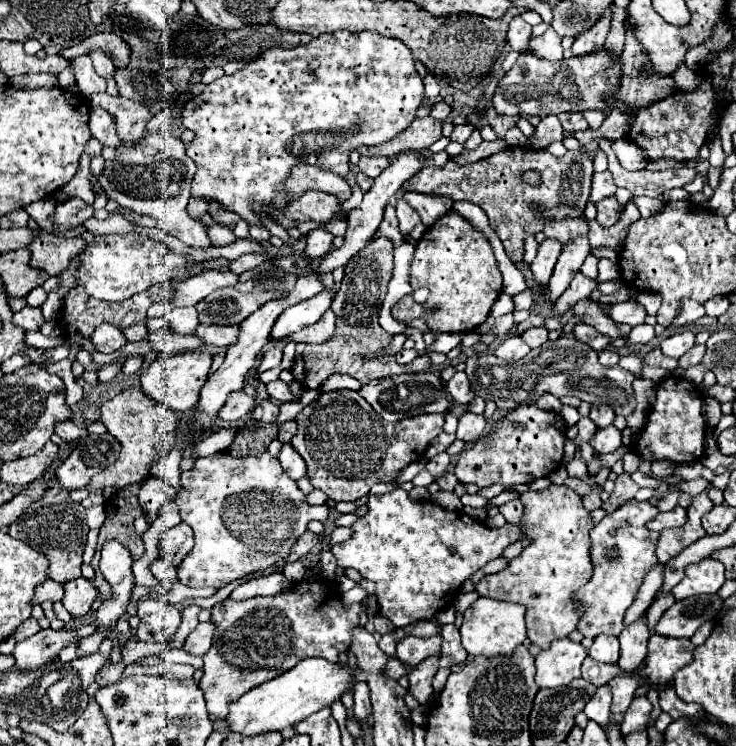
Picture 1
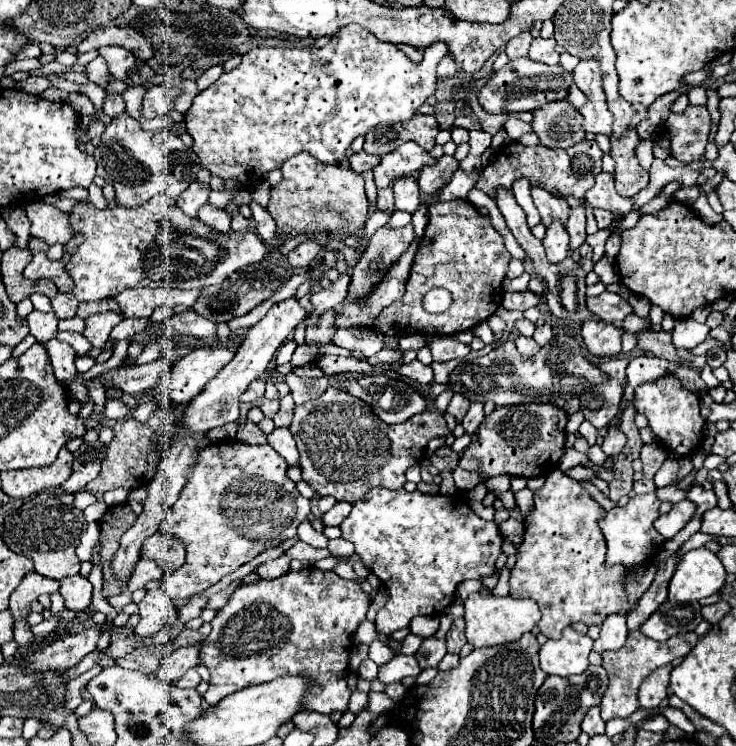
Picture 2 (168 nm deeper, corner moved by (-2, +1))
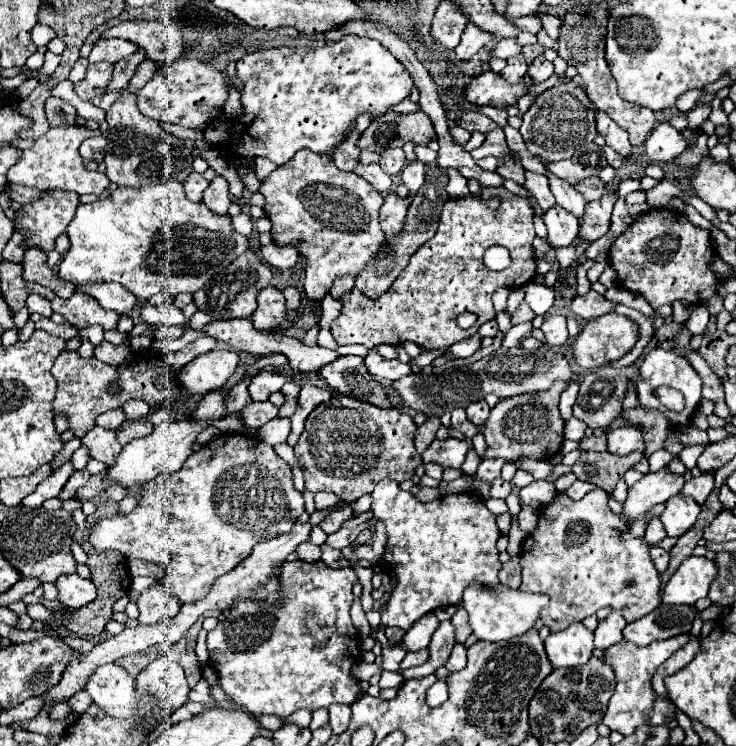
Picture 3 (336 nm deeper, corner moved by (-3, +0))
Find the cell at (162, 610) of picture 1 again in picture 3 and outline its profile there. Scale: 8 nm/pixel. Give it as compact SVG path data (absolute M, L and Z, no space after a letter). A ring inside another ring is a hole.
M158 581L150 589L142 591L136 605L140 609L138 623L140 625L156 625L162 619L174 617L180 611L182 603L178 601L178 597L174 593L170 593L170 589L166 589L162 585L162 581Z

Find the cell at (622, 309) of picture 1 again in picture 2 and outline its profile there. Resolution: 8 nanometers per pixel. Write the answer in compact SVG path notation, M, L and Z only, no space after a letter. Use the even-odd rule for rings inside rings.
M603 292L599 296L587 298L587 308L605 322L621 322L627 314L633 314L633 308L613 292Z

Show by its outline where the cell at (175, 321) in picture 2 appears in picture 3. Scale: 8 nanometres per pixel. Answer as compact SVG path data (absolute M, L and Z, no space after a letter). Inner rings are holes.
M172 301L158 307L142 305L142 319L148 325L180 325L180 327L188 325L188 319Z

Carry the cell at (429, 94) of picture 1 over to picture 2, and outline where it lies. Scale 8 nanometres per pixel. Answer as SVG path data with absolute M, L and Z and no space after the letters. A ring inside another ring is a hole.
M449 54L447 58L443 58L443 60L439 62L439 66L437 66L437 76L447 78L447 76L453 76L455 72L457 72L457 62L455 62L453 54Z

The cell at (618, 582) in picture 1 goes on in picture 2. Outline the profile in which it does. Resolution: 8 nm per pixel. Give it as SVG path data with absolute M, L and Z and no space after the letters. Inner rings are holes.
M655 492L649 494L635 494L627 506L615 506L611 512L601 518L599 526L607 540L607 564L623 564L623 566L643 566L653 560L655 552L663 546L665 538L653 528L653 520L659 518L659 498Z

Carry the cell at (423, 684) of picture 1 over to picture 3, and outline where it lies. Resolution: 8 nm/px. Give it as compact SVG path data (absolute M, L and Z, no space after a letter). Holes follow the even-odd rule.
M442 621L440 627L432 635L432 643L428 645L428 661L422 665L422 675L430 675L436 667L444 665L454 647L454 627L450 621Z

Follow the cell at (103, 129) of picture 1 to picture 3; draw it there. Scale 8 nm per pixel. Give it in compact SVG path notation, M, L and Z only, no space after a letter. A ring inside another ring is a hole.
M140 49L138 53L114 63L114 73L112 73L112 81L108 83L108 89L104 89L104 93L112 93L112 91L122 91L128 87L128 81L132 79L138 63L144 59L144 51Z

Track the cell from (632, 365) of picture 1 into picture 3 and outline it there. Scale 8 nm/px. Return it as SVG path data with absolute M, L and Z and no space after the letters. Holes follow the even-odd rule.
M620 427L616 431L608 431L608 451L614 455L628 455L632 451L644 453L642 431L636 427Z

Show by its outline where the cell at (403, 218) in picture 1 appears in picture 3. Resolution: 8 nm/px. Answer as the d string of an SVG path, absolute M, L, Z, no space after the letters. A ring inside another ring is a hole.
M412 161L404 167L404 171L400 173L400 181L408 187L408 191L414 195L422 183L424 183L424 163L420 161Z

